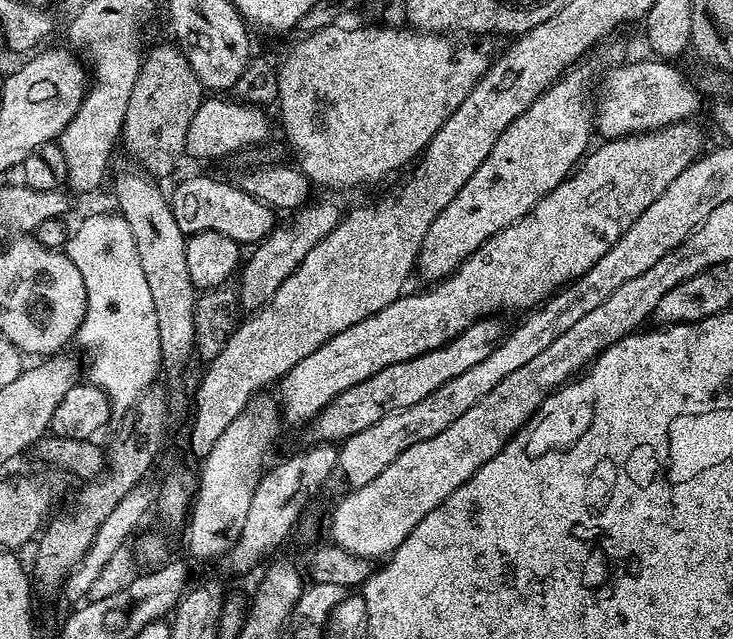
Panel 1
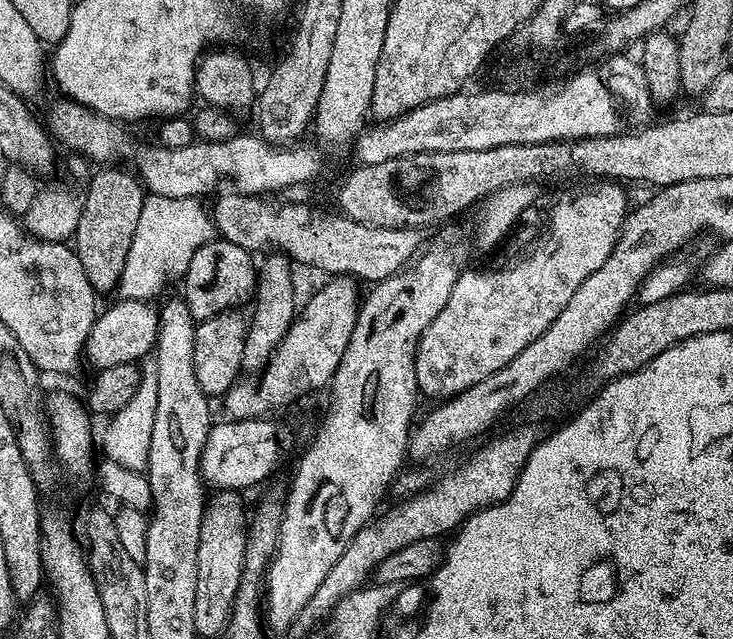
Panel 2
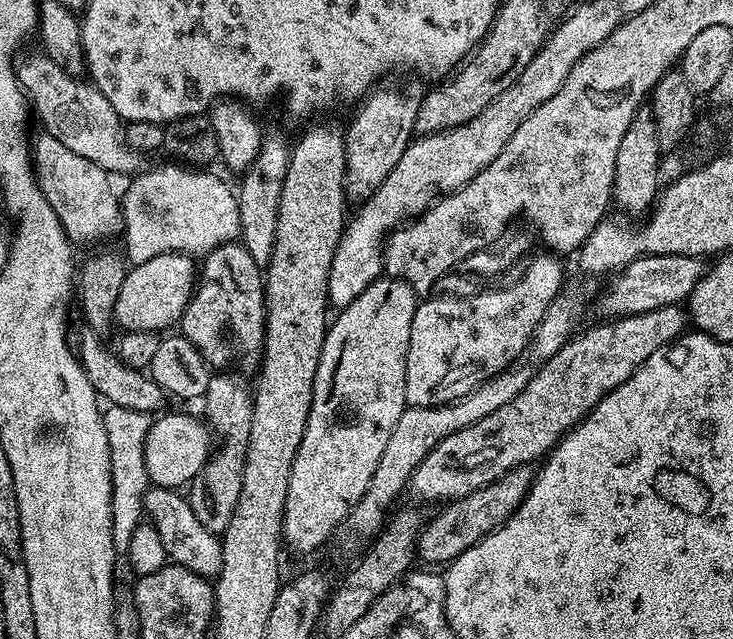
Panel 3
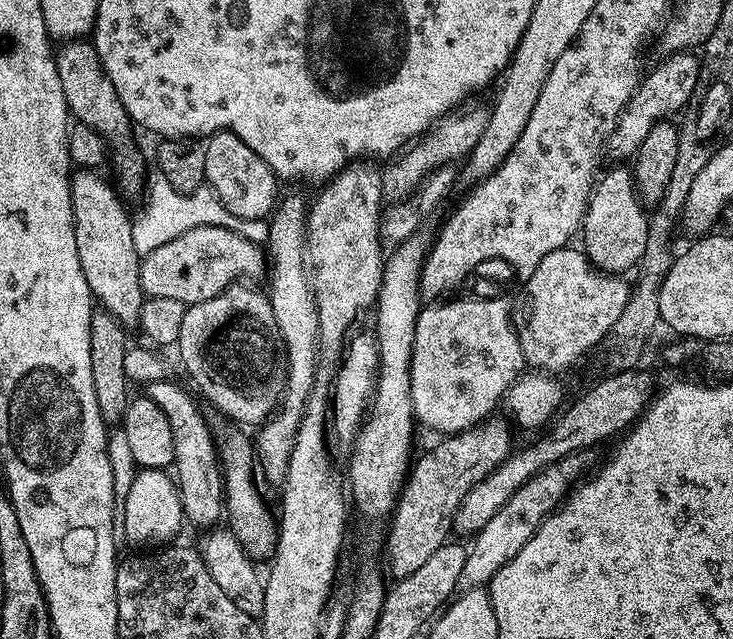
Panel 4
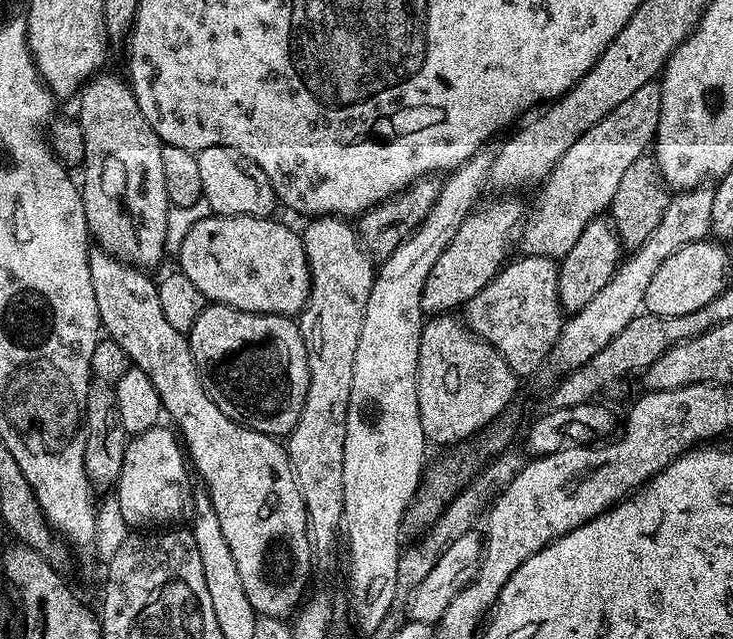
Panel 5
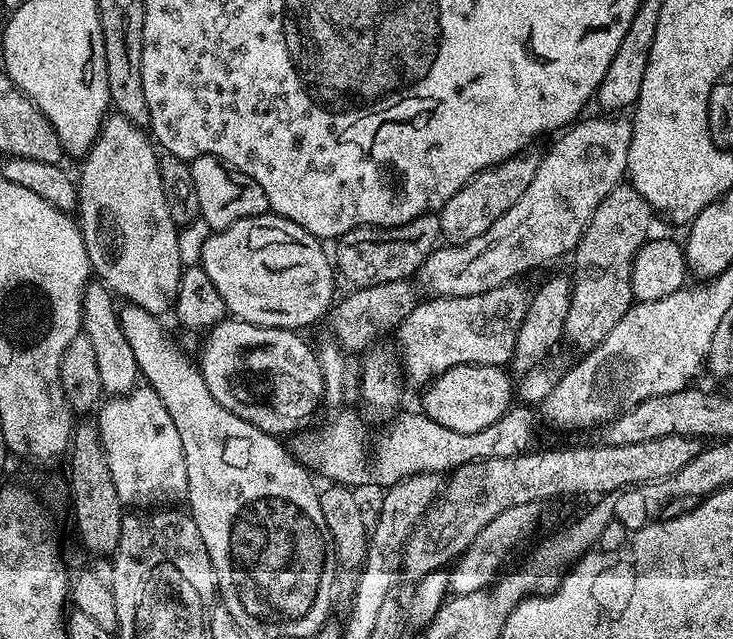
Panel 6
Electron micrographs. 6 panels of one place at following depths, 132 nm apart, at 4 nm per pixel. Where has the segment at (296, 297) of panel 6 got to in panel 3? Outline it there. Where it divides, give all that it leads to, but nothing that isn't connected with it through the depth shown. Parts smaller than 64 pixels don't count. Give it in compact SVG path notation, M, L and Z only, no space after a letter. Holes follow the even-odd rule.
M182 252L158 254L150 262L132 264L125 271L122 290L118 290L118 302L114 306L115 323L124 332L163 333L179 321L184 307L192 301L194 285L198 280L198 264L191 255Z

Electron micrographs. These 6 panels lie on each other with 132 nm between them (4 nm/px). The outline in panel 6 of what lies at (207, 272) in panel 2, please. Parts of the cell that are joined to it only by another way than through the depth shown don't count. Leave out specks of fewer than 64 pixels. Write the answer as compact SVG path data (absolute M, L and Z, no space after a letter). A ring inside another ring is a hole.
M225 318L207 329L200 360L198 356L198 367L206 386L210 386L210 394L214 394L214 398L226 406L230 414L238 414L238 418L250 422L250 426L258 426L258 430L266 434L284 438L287 432L299 433L305 427L303 424L322 408L324 399L317 349L311 348L300 336L303 335L291 328L267 328L235 318Z

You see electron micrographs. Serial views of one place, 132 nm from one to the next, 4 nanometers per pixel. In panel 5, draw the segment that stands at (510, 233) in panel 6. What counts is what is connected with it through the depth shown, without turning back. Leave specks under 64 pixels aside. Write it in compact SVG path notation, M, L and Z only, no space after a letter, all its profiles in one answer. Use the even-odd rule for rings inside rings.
M659 83L641 86L626 98L626 102L622 102L622 106L614 106L602 122L590 126L590 130L586 130L586 134L582 134L566 154L562 154L548 179L543 181L536 205L522 221L523 255L562 258L570 246L578 242L589 222L603 217L611 209L622 174L626 174L634 158L645 155L647 148L644 147L653 143L659 113Z

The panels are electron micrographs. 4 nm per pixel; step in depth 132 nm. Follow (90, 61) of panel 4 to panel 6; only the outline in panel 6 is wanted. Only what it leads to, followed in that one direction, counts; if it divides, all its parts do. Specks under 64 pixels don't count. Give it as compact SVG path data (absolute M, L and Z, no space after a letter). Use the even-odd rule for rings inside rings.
M119 114L105 116L98 138L92 143L88 155L83 157L81 164L84 165L80 168L80 176L78 172L78 223L88 263L91 271L100 275L97 276L99 283L121 301L137 304L150 314L163 317L164 311L167 308L169 311L176 303L182 263L180 264L180 236L176 233L179 232L178 225L174 218L170 218L166 194L162 194L159 161L157 149L145 129Z

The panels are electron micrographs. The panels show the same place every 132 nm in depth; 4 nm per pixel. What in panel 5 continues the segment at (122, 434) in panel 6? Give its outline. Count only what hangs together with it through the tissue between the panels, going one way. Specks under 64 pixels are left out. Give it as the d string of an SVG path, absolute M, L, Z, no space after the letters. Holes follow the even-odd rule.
M157 426L146 430L145 432L137 432L131 437L126 446L126 454L124 455L124 461L122 462L122 474L115 482L114 485L114 495L118 500L118 504L121 507L122 516L125 518L129 529L132 530L156 530L161 526L168 526L171 520L176 520L179 518L183 512L186 512L186 509L190 504L190 487L188 488L188 472L190 476L190 464L186 459L185 449L182 447L181 441L178 439L177 433L173 431L171 427L164 428L165 426Z

